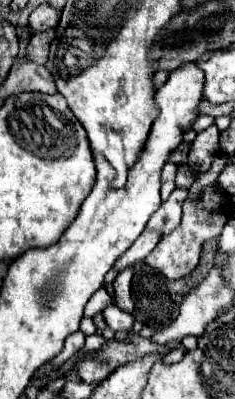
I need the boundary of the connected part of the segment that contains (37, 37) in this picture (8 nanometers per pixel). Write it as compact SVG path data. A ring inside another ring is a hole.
M54 28L50 32L42 32L42 34L38 32L38 34L34 34L30 38L28 52L26 52L28 60L32 60L36 64L46 64L46 60L48 60L48 48L50 48L50 42L52 42L54 36L56 36Z

